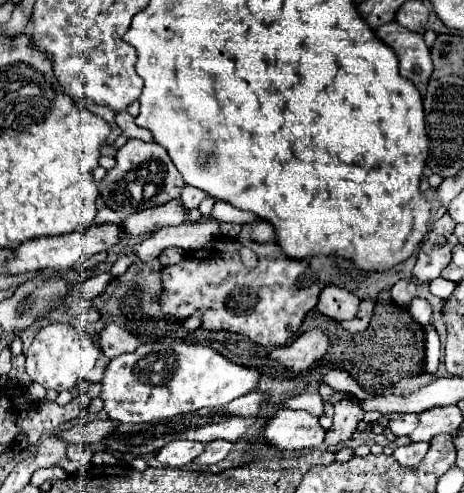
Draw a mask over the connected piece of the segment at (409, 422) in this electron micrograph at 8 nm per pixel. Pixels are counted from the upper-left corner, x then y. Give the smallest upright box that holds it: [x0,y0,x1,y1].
[388,413,418,437]

